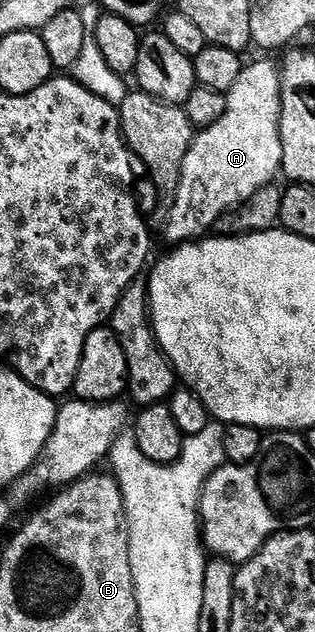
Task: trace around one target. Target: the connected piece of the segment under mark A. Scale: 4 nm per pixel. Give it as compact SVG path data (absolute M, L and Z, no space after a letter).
M256 60L242 70L238 82L226 94L226 110L214 126L195 133L182 162L180 183L174 189L176 197L172 200L172 209L168 212L168 221L164 224L164 236L169 245L187 244L199 240L209 230L215 229L221 216L237 209L245 200L249 200L258 190L273 183L282 169L282 142L280 141L280 82L282 72L268 60Z

